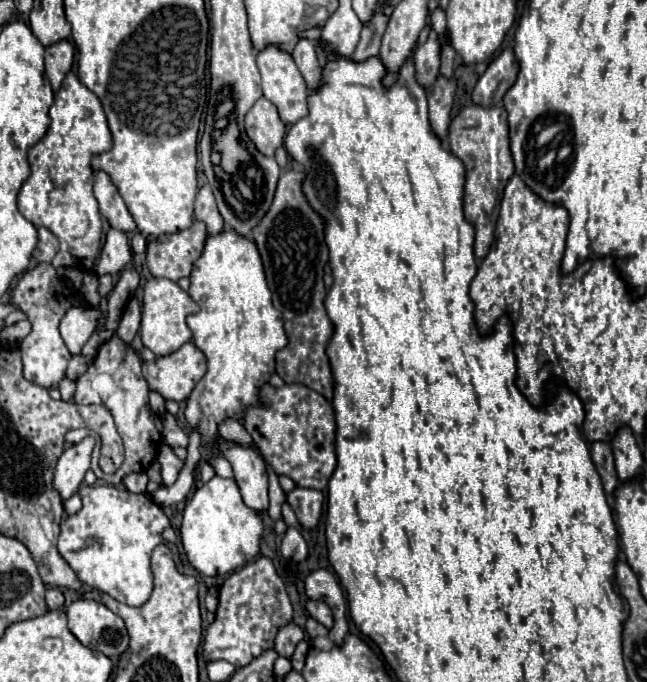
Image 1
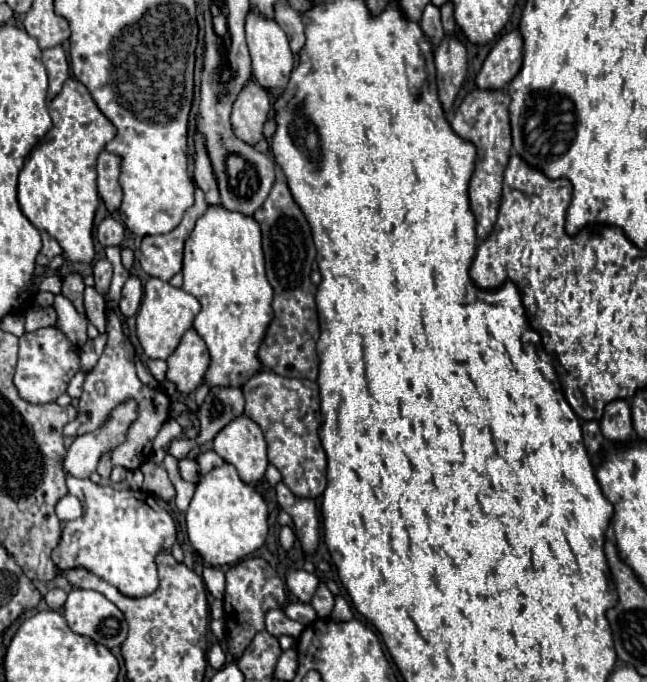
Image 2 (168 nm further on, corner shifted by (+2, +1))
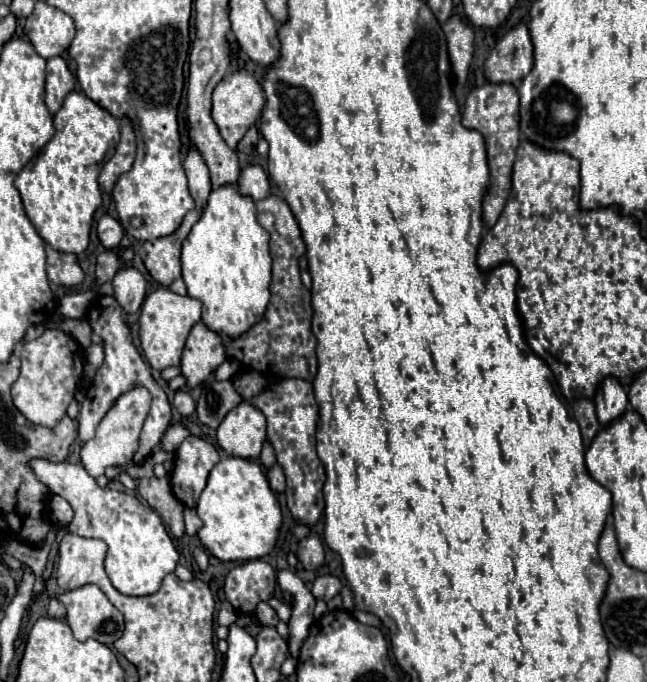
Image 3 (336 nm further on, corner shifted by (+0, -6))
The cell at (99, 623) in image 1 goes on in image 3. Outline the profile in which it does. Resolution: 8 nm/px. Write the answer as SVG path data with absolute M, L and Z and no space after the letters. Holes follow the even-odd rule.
M88 584L88 586L82 586L82 588L76 588L76 590L70 590L70 592L64 592L58 596L66 610L68 610L68 624L74 632L74 638L84 642L88 638L94 638L106 646L114 646L114 642L124 634L124 616L112 606L112 602L102 594L102 590L94 584Z

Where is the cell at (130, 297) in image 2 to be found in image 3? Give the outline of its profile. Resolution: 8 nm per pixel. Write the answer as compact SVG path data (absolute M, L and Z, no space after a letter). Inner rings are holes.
M120 268L116 272L116 278L112 280L114 286L114 298L120 302L120 306L124 308L124 312L128 314L136 314L146 298L146 280L144 276L132 268Z

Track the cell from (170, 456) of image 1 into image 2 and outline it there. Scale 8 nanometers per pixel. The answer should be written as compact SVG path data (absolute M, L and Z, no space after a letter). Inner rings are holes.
M246 415L232 419L214 437L214 451L238 469L244 483L258 485L268 467L266 441L260 427Z

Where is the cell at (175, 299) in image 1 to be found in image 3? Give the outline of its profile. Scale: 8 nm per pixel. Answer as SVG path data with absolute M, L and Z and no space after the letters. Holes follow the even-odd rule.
M158 288L146 296L140 312L140 344L146 360L154 370L180 364L186 336L190 328L200 322L200 312L202 312L202 304L198 300L190 296L174 294L168 288Z

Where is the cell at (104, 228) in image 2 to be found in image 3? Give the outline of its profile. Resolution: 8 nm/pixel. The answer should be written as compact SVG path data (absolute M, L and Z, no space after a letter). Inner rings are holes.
M108 214L98 220L98 238L100 238L100 242L102 242L104 248L116 250L118 244L120 244L120 240L122 240L122 236L124 236L124 230L122 230L122 226L120 226L118 220L114 220Z

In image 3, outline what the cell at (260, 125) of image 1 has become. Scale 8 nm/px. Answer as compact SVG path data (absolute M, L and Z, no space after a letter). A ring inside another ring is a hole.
M236 70L228 74L214 90L212 94L212 118L218 124L218 130L222 130L222 138L226 144L236 150L238 142L244 138L250 126L256 124L256 120L262 116L262 110L266 106L266 98L262 92L262 86L254 78L254 74L246 70Z

